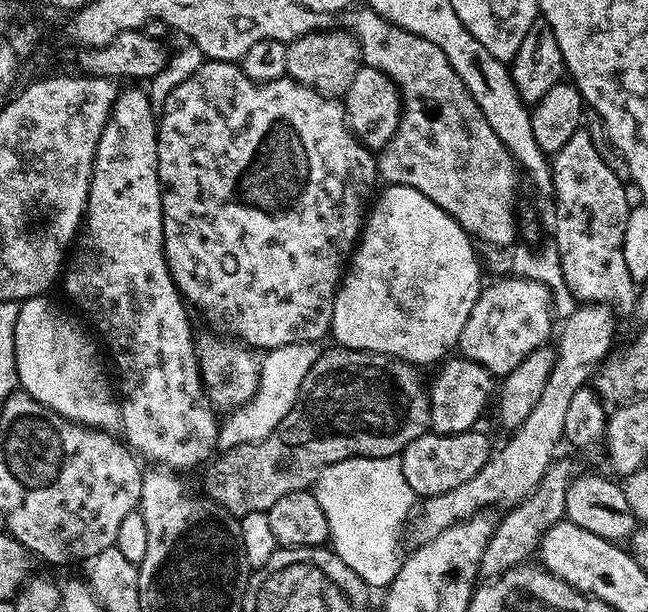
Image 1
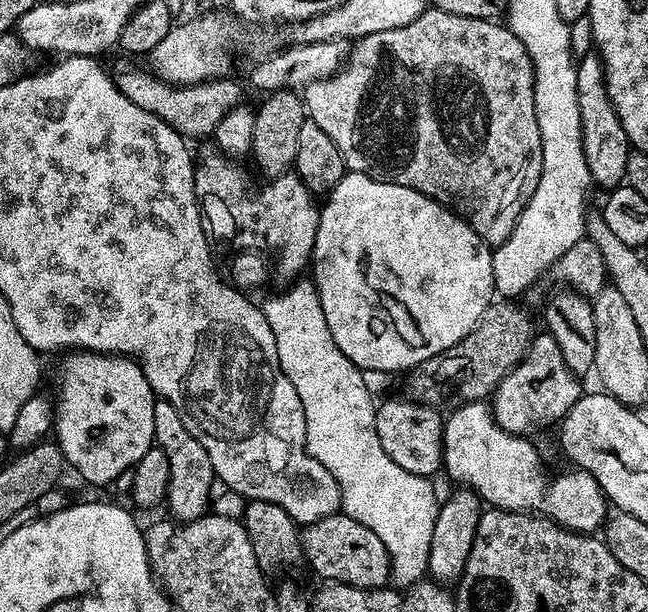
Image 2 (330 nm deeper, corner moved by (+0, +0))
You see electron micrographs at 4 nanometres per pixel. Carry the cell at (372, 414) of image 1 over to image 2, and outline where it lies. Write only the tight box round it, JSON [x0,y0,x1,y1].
[411,298,533,406]

